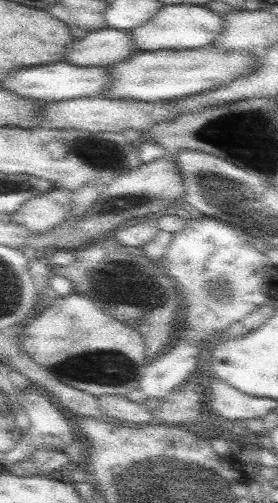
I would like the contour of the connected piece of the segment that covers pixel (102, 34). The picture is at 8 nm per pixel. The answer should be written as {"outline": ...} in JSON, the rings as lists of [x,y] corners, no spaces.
{"outline":[[[106,27],[98,31],[92,31],[82,39],[75,39],[69,46],[65,47],[63,58],[70,63],[82,67],[114,65],[125,59],[130,59],[136,52],[130,30],[121,30],[113,27]]]}

